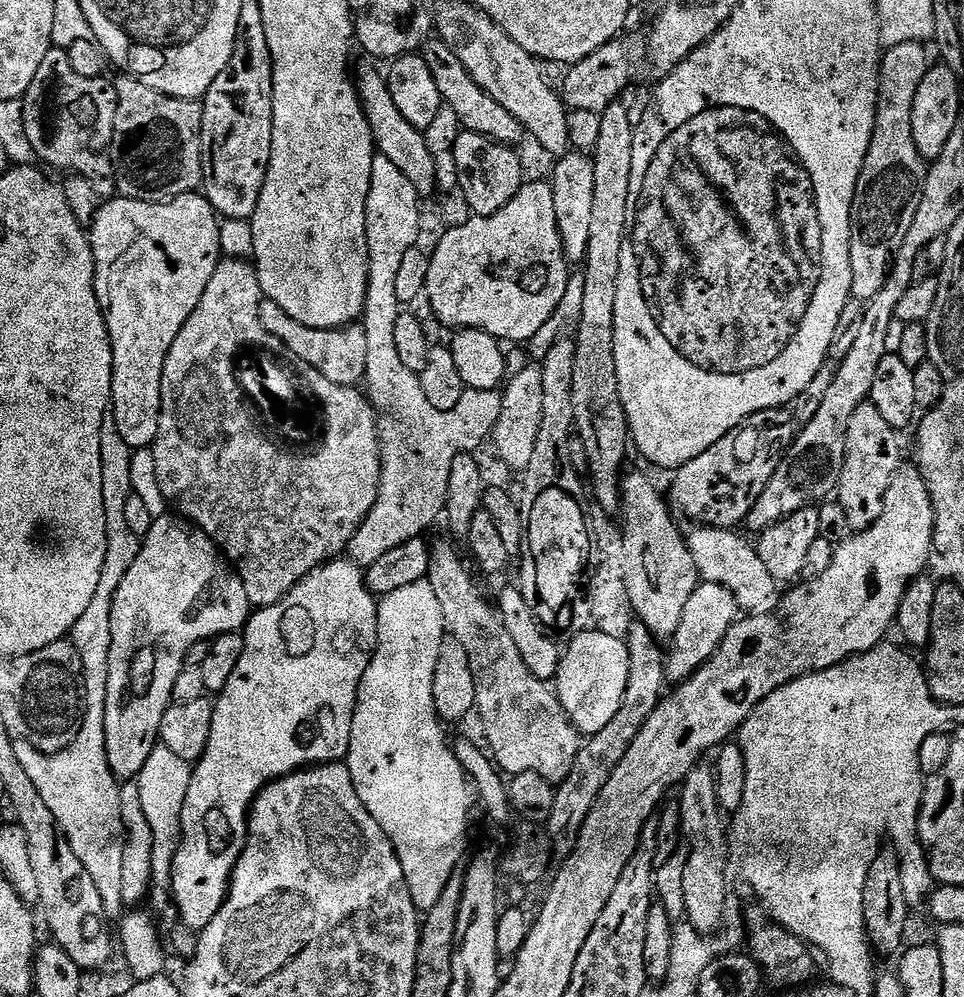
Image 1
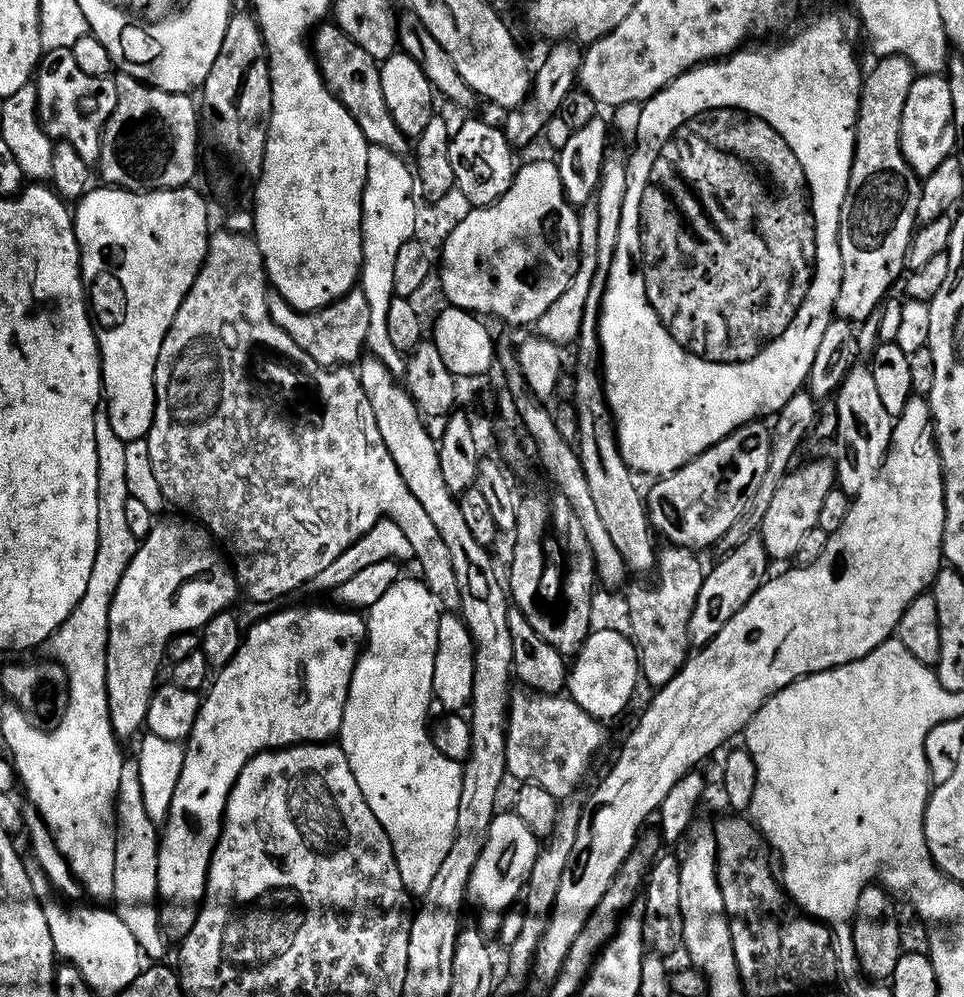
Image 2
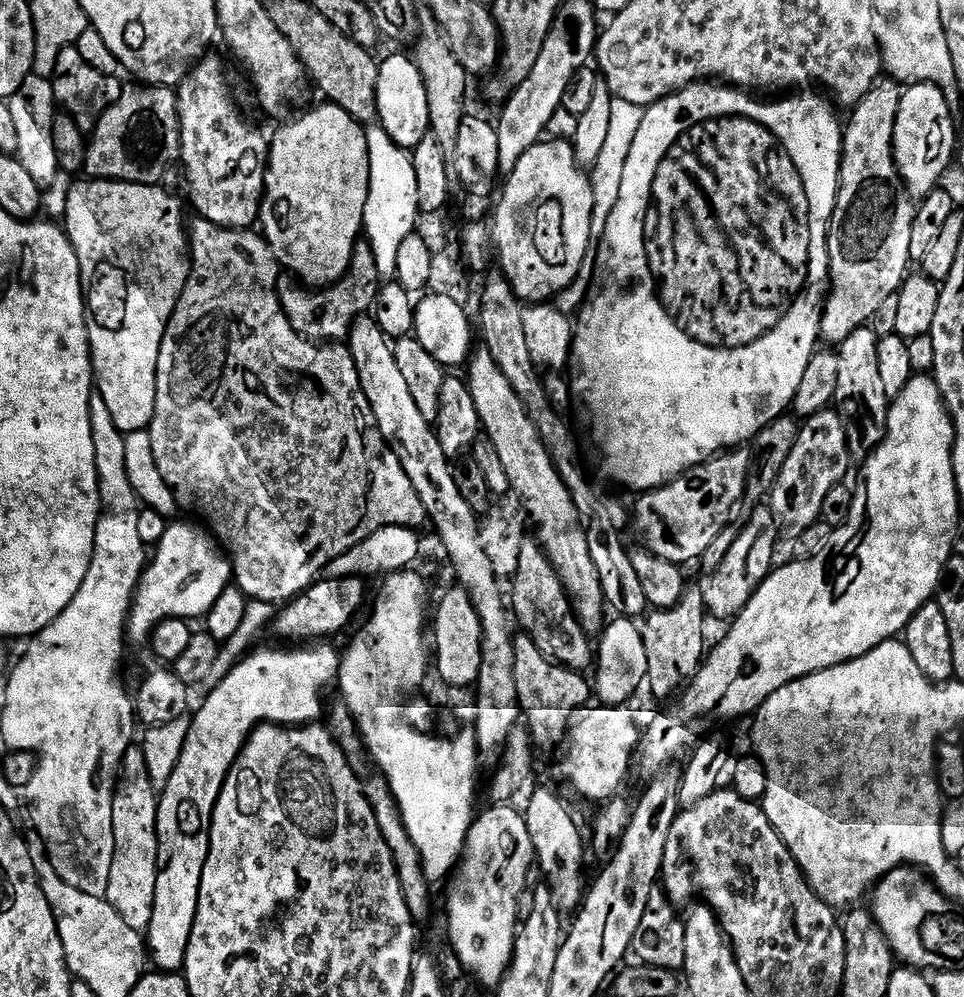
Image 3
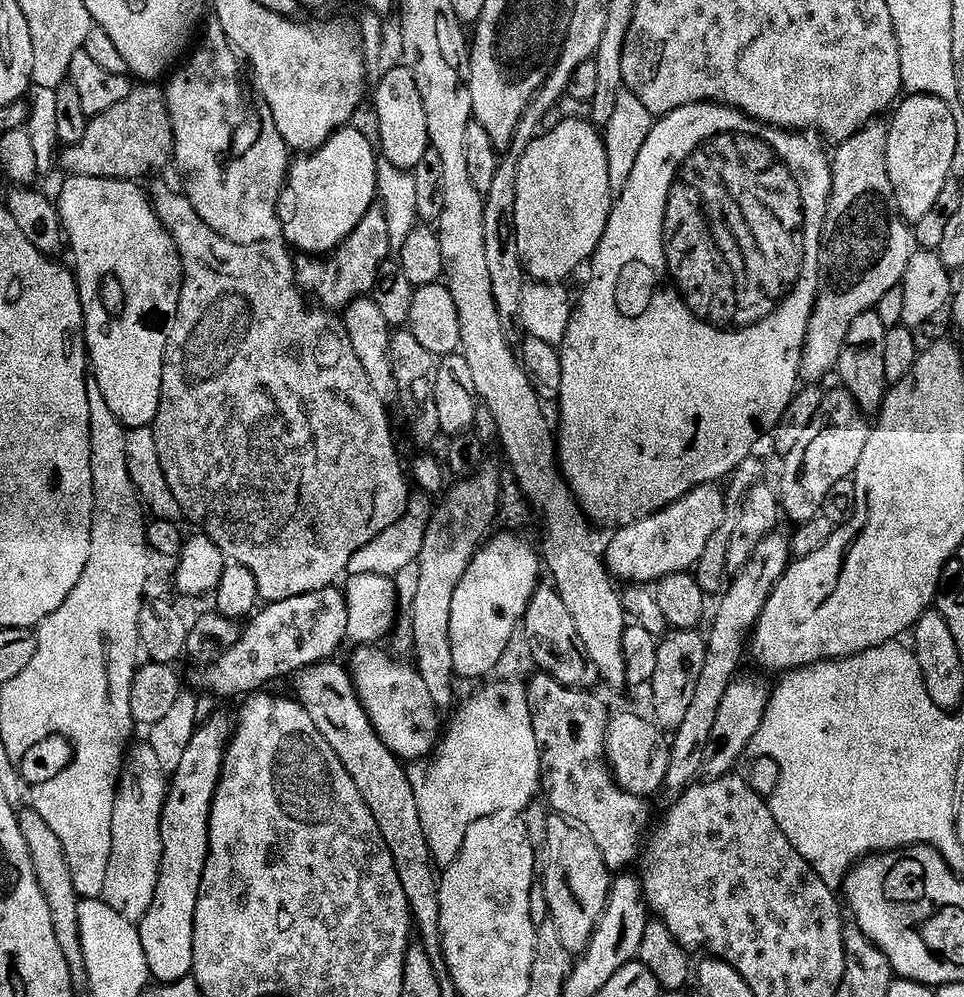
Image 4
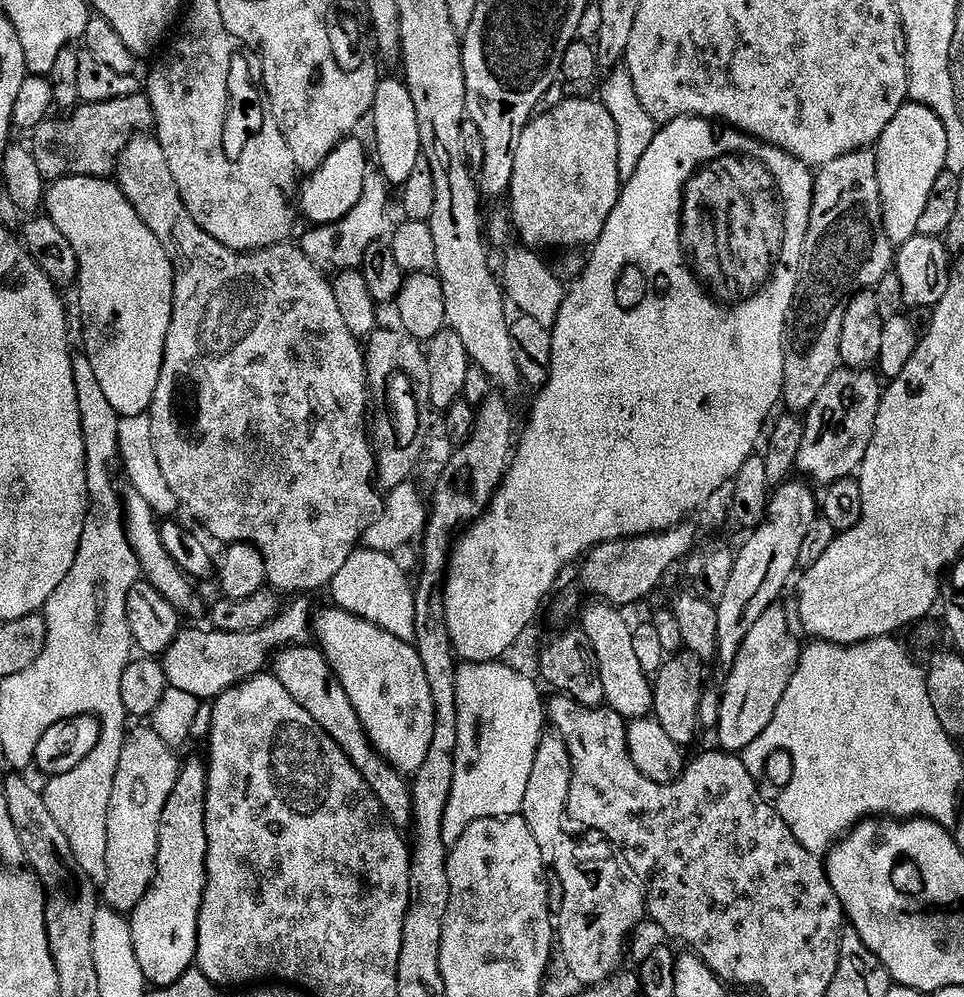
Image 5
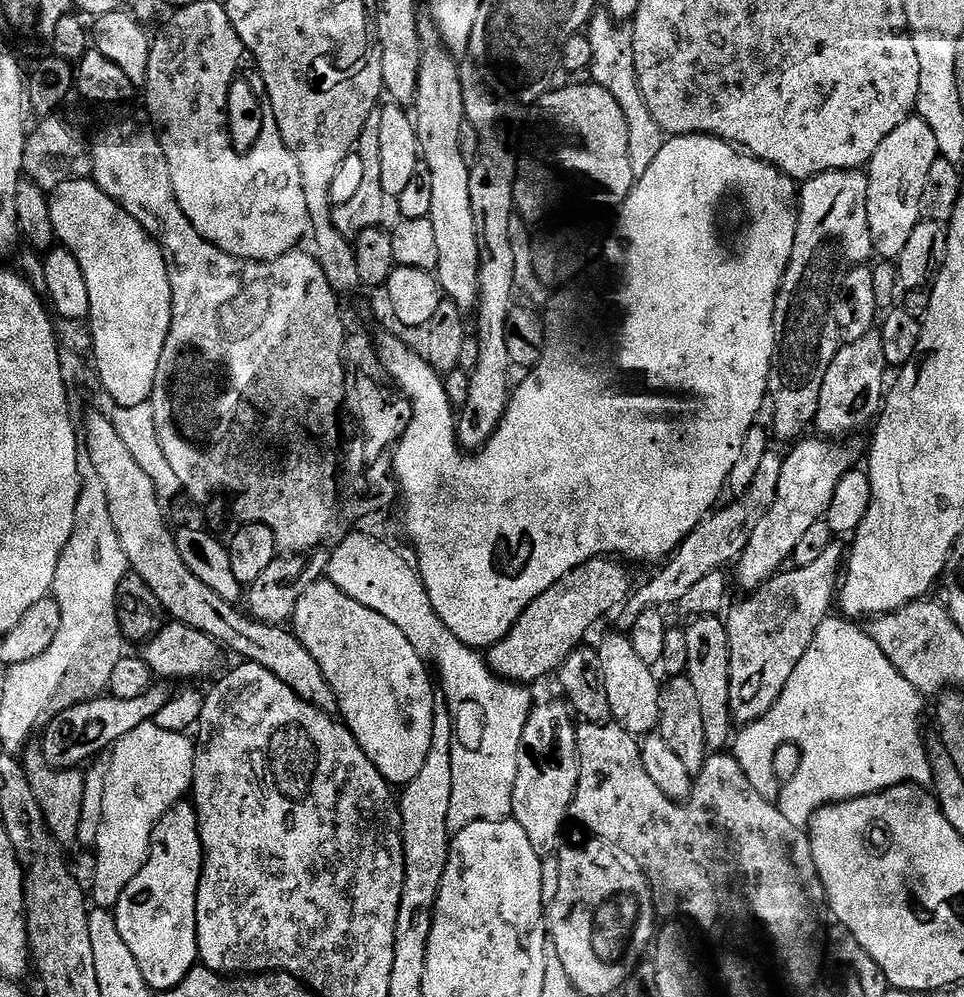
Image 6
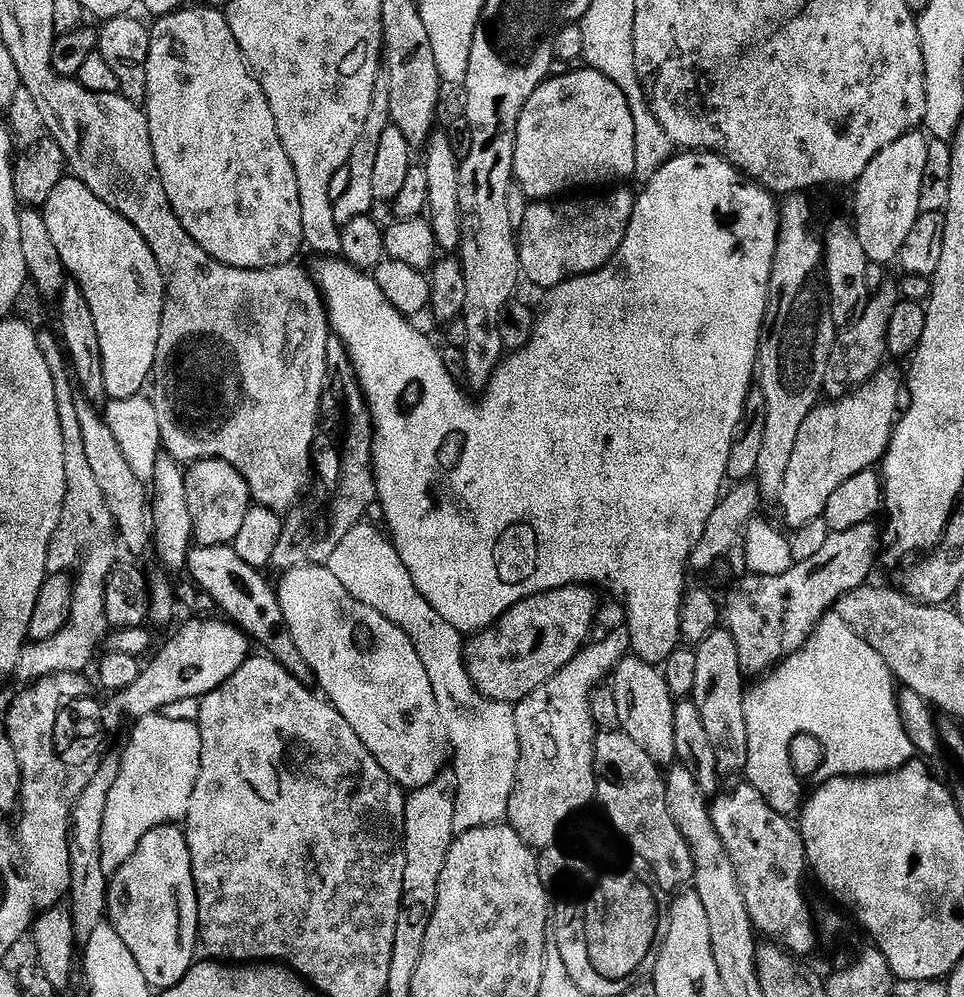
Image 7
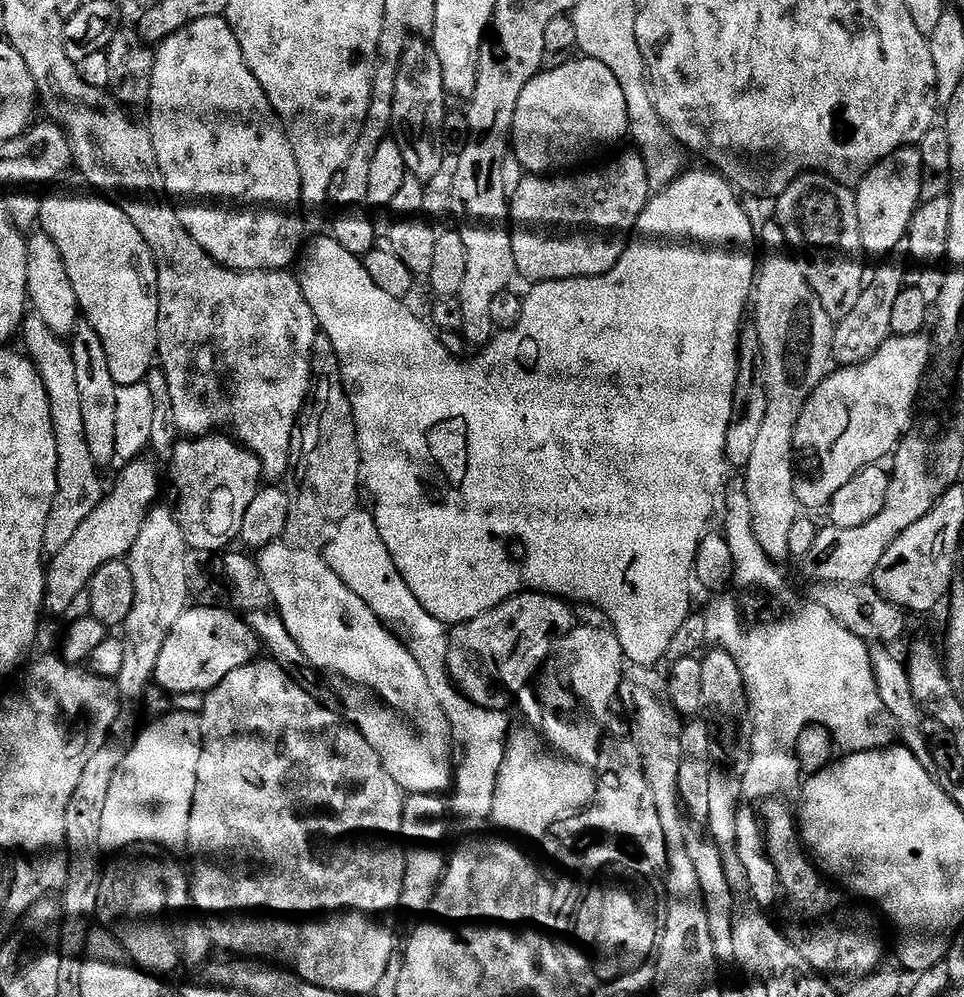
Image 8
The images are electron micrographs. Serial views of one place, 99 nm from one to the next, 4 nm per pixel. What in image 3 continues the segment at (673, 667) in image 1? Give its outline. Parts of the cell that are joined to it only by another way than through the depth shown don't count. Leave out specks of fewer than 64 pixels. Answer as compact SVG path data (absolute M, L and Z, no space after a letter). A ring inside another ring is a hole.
M768 506L753 507L751 512L752 517L743 521L738 539L734 541L734 546L730 546L730 554L726 554L722 566L707 577L708 584L703 585L705 609L725 622L731 621L745 608L774 567L771 548L776 544L777 518Z

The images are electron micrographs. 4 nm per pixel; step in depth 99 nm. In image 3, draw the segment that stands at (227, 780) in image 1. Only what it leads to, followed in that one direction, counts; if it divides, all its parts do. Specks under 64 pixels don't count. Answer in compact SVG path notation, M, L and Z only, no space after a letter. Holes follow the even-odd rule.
M320 642L315 646L296 646L291 652L291 647L280 646L284 648L264 648L253 651L251 654L244 657L226 674L224 680L219 681L215 685L216 689L209 694L204 700L204 705L197 710L196 716L191 717L192 725L186 734L186 746L182 746L182 758L178 758L178 766L174 766L174 774L170 774L170 782L166 782L166 786L159 793L158 799L160 805L158 806L158 822L156 829L158 830L158 882L156 883L156 897L154 898L154 914L152 921L146 926L146 948L150 953L150 960L152 960L157 969L162 972L179 973L184 967L184 959L186 958L186 950L190 946L190 934L194 930L194 918L198 910L198 894L200 893L200 883L202 882L202 870L206 866L206 858L210 850L210 830L212 829L212 815L216 809L216 803L220 797L222 786L226 782L226 778L230 774L230 770L234 766L234 762L240 757L240 752L248 742L249 736L255 728L259 728L261 724L279 724L281 726L303 726L305 724L317 723L325 715L326 704L324 708L324 688L328 688L337 683L340 674L340 662L342 659L339 651L335 652L331 648L331 643Z

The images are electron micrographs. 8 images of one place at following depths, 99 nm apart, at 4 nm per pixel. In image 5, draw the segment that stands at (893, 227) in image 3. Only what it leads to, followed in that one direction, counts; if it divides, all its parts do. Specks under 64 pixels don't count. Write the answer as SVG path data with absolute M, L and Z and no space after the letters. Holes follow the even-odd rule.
M865 150L863 152L851 152L842 158L834 158L834 162L824 164L815 173L814 183L812 186L812 209L810 210L810 226L806 234L806 246L804 247L804 266L800 273L798 290L794 307L790 317L790 331L787 333L784 341L784 394L782 404L789 413L804 414L810 406L814 406L814 398L822 391L822 386L826 386L826 381L830 374L834 374L837 368L841 367L840 363L840 339L842 338L842 322L846 314L848 301L858 292L875 289L878 282L882 282L884 275L894 268L894 246L884 229L884 219L882 218L882 198L878 190L878 166L876 165L875 151Z

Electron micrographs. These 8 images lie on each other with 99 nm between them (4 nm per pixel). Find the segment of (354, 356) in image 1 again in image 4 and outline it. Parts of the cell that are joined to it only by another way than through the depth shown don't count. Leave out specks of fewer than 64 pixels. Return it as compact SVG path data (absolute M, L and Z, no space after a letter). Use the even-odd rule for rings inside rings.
M373 206L368 209L368 213L358 222L358 226L350 235L344 239L343 244L338 249L340 265L336 268L333 276L328 276L324 284L316 288L316 296L321 300L323 307L328 310L343 310L354 300L367 297L371 293L372 287L376 285L376 279L380 273L380 268L389 259L390 245L388 242L388 231L384 225L384 213L379 207Z

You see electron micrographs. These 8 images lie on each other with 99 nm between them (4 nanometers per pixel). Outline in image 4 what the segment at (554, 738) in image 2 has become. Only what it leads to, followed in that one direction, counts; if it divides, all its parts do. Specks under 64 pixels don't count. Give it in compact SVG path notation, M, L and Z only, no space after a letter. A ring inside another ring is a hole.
M620 712L617 716L615 713L608 721L608 736L604 739L606 764L616 783L624 791L641 798L649 798L661 791L666 770L670 770L669 741L665 733L651 719L648 720L632 712Z

